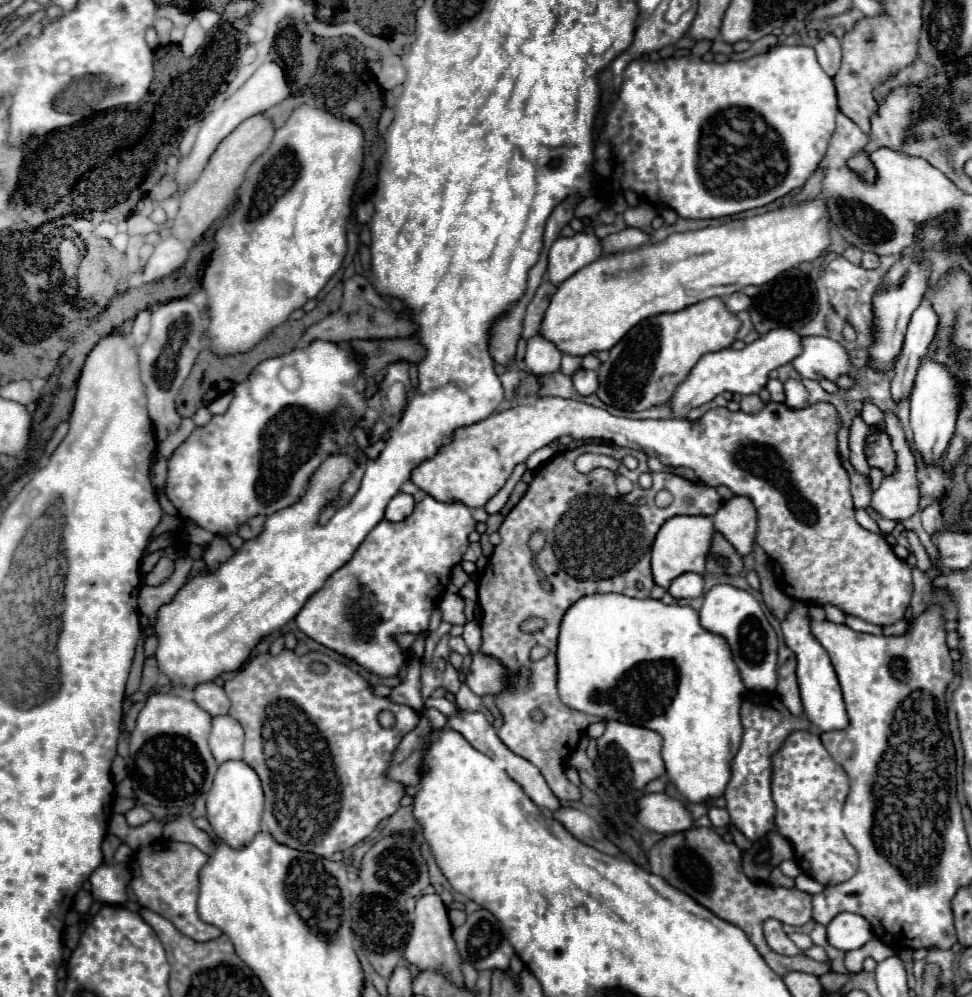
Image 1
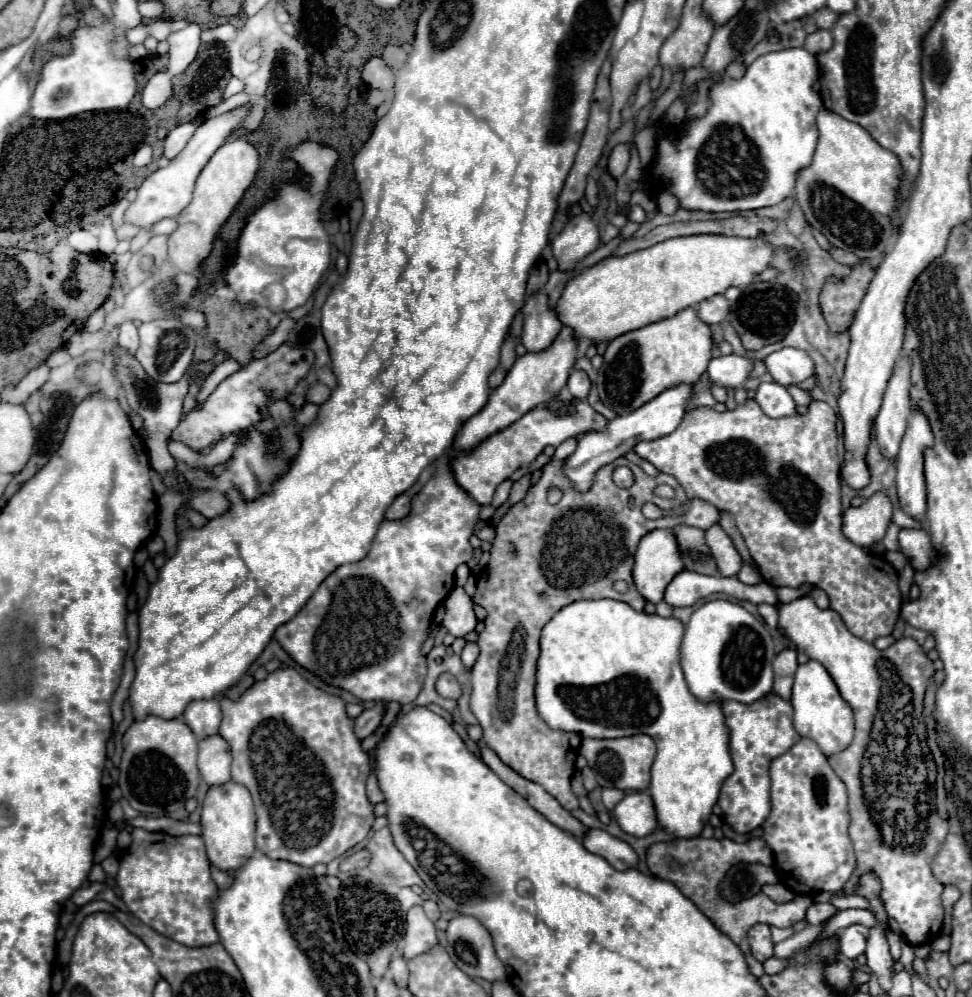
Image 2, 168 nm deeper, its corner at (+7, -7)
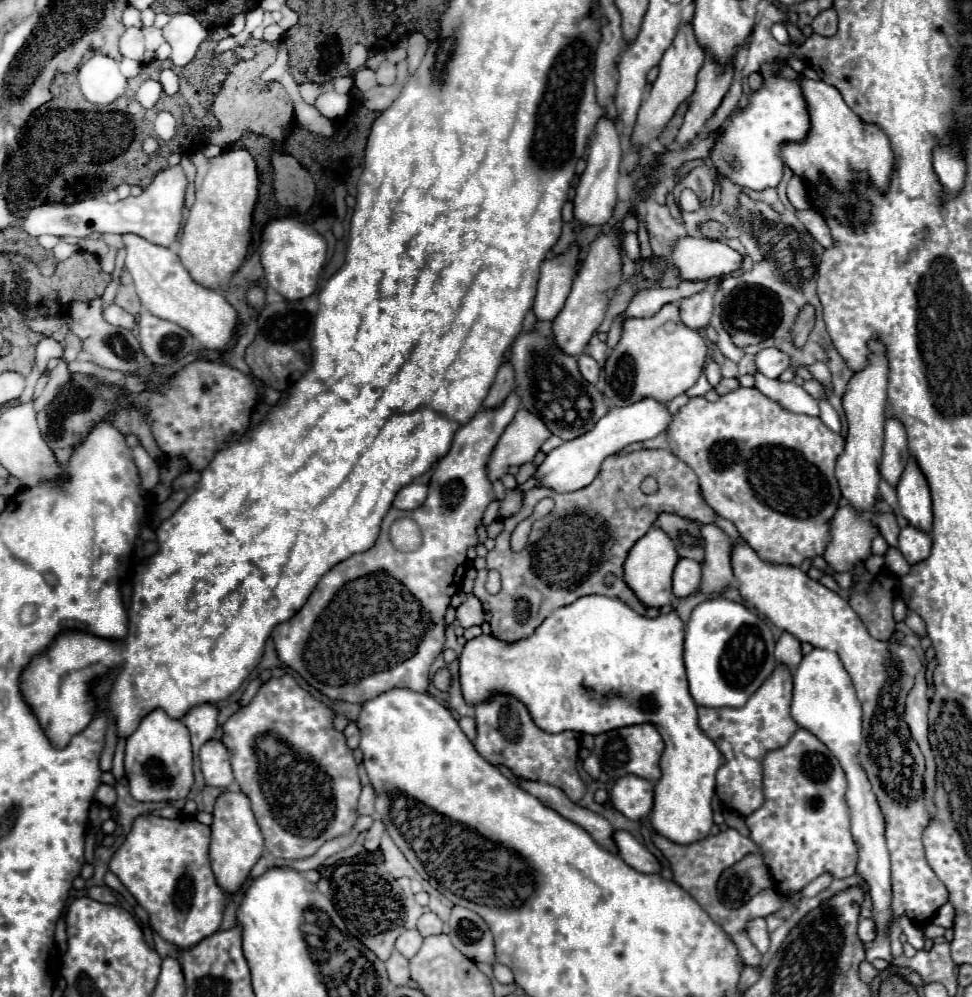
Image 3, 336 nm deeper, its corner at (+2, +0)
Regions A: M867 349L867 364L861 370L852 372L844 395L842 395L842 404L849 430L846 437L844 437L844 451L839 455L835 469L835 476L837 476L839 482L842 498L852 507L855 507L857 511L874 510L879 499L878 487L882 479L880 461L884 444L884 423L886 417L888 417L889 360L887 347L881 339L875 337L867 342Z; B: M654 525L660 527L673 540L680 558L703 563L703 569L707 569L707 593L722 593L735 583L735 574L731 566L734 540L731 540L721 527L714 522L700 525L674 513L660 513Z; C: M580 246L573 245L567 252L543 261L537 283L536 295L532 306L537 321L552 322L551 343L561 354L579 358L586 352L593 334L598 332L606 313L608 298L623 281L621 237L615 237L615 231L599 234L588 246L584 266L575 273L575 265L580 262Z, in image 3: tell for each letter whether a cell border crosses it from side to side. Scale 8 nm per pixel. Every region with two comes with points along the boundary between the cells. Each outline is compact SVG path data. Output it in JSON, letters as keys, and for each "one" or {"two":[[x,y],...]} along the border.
{"A":"one","B":{"two":[[701,525],[699,535],[704,550],[703,562]]},"C":{"two":[[575,273],[564,304],[552,322]]}}

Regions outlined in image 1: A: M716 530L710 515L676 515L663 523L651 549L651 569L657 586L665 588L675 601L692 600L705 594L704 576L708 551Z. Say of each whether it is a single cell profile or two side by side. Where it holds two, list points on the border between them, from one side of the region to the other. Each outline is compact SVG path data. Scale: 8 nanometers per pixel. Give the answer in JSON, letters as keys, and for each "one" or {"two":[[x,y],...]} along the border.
{"A":{"two":[[703,576],[696,572],[683,572],[668,585],[667,590]]}}

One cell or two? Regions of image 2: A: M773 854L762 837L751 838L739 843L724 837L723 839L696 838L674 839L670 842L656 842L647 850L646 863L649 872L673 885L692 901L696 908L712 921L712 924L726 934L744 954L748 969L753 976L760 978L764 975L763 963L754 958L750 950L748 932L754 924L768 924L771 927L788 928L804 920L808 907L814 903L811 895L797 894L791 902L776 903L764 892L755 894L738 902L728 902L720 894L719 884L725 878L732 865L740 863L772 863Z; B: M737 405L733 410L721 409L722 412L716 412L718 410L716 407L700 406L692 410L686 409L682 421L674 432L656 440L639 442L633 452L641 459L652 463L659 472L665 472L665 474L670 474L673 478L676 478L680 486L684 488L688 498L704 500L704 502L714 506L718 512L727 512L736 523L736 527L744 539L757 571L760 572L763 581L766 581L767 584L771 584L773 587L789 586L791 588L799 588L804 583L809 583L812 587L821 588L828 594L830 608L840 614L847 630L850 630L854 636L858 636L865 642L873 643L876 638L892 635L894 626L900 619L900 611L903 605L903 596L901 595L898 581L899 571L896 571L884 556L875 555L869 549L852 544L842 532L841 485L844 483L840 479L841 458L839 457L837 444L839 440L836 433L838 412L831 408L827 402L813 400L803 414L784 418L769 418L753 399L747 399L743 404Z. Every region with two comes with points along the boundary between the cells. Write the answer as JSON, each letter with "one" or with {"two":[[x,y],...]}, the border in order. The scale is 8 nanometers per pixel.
{"A":"one","B":"one"}

